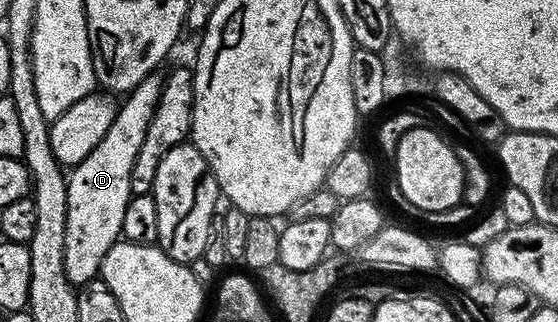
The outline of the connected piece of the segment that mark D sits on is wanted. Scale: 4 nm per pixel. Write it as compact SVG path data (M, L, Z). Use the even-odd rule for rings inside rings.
M154 73L147 76L133 91L124 96L123 102L115 113L115 121L111 121L111 129L79 161L79 165L72 168L67 175L67 237L63 237L63 265L74 285L88 285L92 279L98 278L103 265L103 257L107 257L109 250L121 239L123 229L123 212L127 210L127 201L131 195L131 165L135 165L135 157L139 157L139 149L143 145L143 137L147 137L147 125L151 125L151 117L159 105L159 97L163 93L164 78Z

